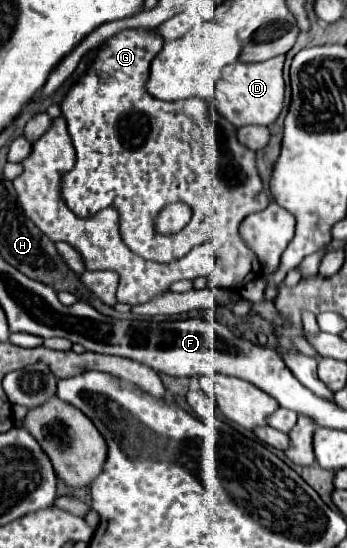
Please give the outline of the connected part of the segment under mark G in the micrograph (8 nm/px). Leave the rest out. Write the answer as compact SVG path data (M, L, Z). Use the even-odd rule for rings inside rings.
M125 30L113 38L109 38L101 50L99 50L99 56L95 60L95 64L91 64L89 68L89 74L85 74L71 90L69 94L65 96L65 100L61 102L61 112L65 114L67 118L67 130L69 130L69 136L73 140L73 146L75 146L75 154L77 154L77 162L73 166L71 172L67 172L63 176L63 200L65 204L75 212L75 216L95 216L99 214L101 210L105 208L115 208L119 212L119 232L121 232L121 238L123 242L129 246L131 252L139 254L141 258L145 260L153 260L153 262L173 262L173 260L179 260L183 258L189 250L193 250L195 246L201 246L205 242L213 242L215 244L215 254L217 254L217 260L215 260L215 274L211 276L211 290L219 290L219 288L229 288L229 290L241 290L247 282L259 278L259 272L261 272L261 262L257 258L257 254L253 254L253 250L245 244L245 240L241 238L239 234L239 226L241 222L251 214L255 212L255 208L267 208L269 206L269 194L265 192L263 188L263 182L261 182L261 176L257 172L257 154L253 150L249 150L247 146L243 146L241 142L237 142L237 156L227 156L227 166L223 164L223 158L221 158L221 152L217 150L217 142L215 142L215 130L213 130L213 122L211 122L211 114L209 114L209 102L207 100L201 100L201 98L191 98L191 100L179 100L179 102L163 102L155 96L151 96L147 92L147 80L149 80L149 62L153 60L153 56L161 50L163 46L163 40L153 34L151 30ZM189 140L191 140L191 146L195 144L195 154L189 154ZM173 202L185 202L191 206L193 210L193 218L191 222L179 230L177 234L159 234L153 226L153 220L157 218L157 214L163 210L163 206L167 204L173 204Z

